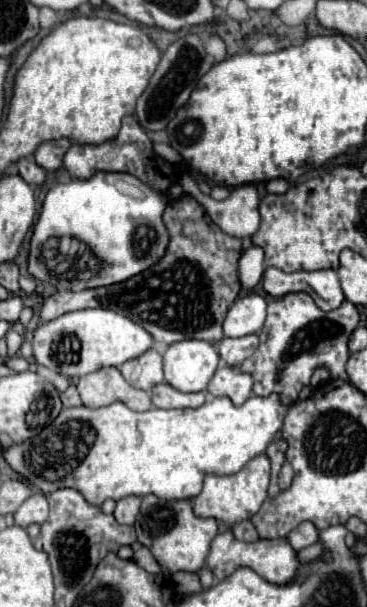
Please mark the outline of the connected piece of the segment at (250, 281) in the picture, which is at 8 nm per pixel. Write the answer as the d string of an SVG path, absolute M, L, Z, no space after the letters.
M259 246L247 248L239 258L239 280L245 290L251 290L257 286L265 272L263 264L263 250Z

